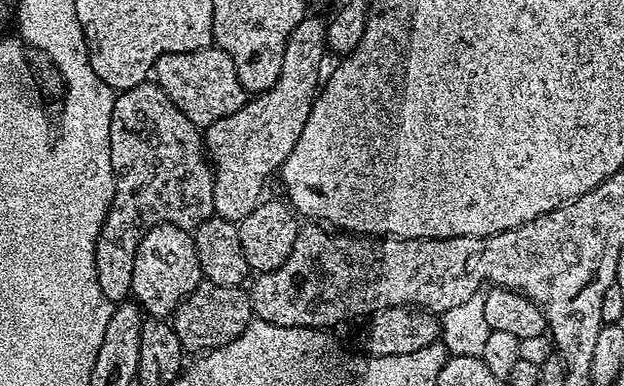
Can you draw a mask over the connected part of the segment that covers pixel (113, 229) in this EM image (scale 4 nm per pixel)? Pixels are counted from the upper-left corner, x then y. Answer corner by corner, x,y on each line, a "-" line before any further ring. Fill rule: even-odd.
147,80
134,88
117,93
114,112
110,116
110,168
116,177
116,191
96,237
94,252
98,288
102,288
102,296
106,296
113,304
125,301
132,293
134,256
138,252
142,236
146,236
150,228
163,222
181,221
180,189
184,186
183,178
188,178
188,190
192,193
192,215
189,216
187,225
195,228
213,217
213,171
204,159
205,154
201,131
190,120
186,120
186,116
182,116
174,100
170,100
170,96
166,96
166,92
162,92
162,88
157,86
155,81

